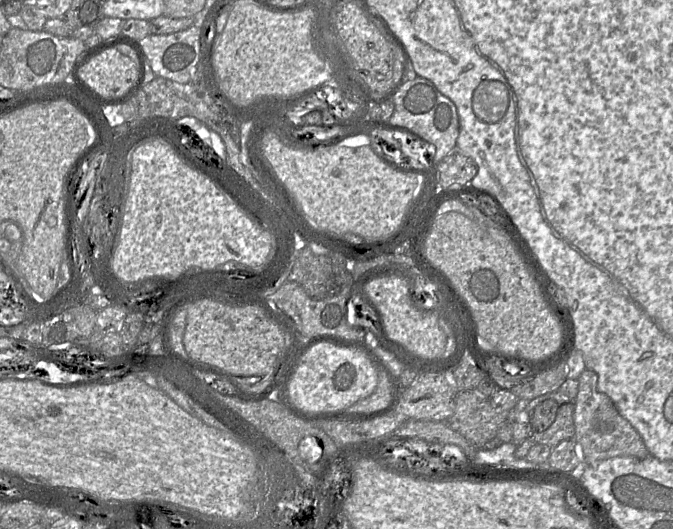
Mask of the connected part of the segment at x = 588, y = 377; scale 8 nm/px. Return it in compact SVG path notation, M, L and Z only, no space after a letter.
M585 369L578 378L578 393L574 400L575 439L582 445L585 462L599 463L616 456L647 458L650 452L641 435L620 415L611 399L598 390L597 383L597 374Z

